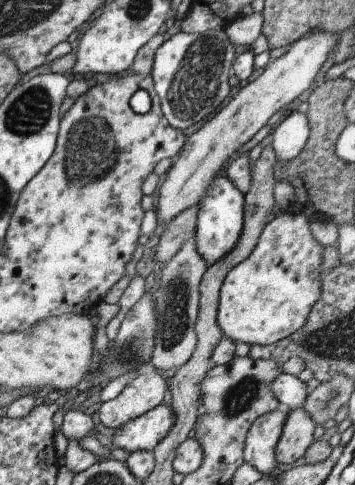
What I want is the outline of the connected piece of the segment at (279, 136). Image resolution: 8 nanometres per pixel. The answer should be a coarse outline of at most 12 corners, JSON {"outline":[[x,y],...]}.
{"outline":[[291,110],[267,142],[276,161],[285,163],[302,150],[307,116]]}

